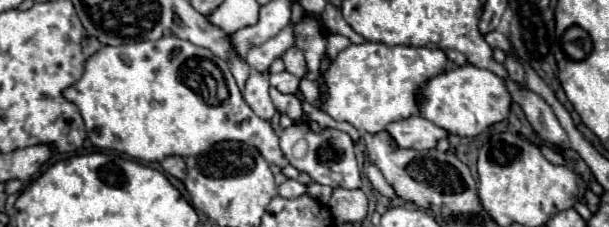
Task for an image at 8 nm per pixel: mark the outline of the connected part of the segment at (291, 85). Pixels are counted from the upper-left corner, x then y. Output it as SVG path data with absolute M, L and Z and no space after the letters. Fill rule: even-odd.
M288 71L276 73L276 75L268 77L268 79L270 79L270 83L272 83L276 89L280 89L282 93L296 93L298 83L300 83L300 81L298 81L292 73L288 73Z

